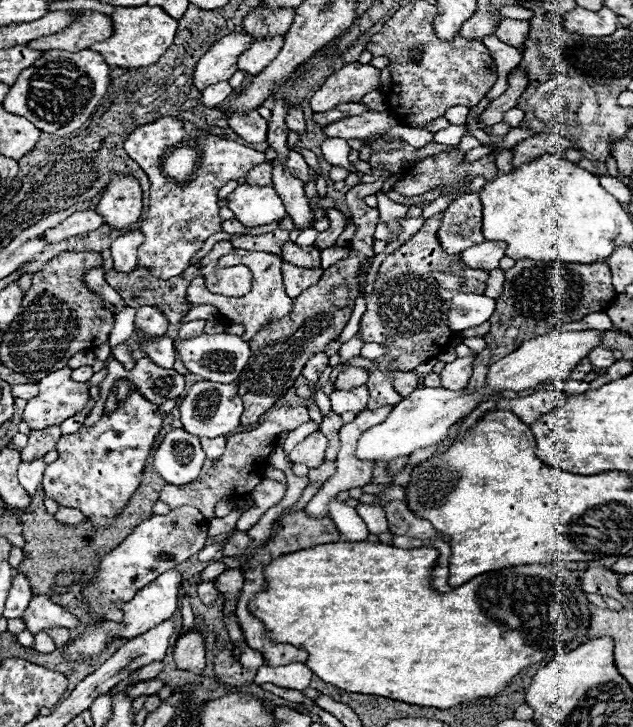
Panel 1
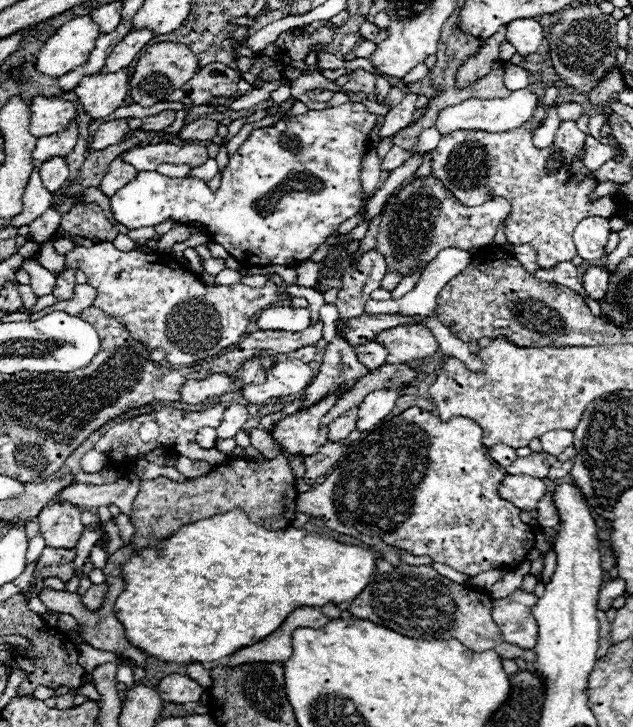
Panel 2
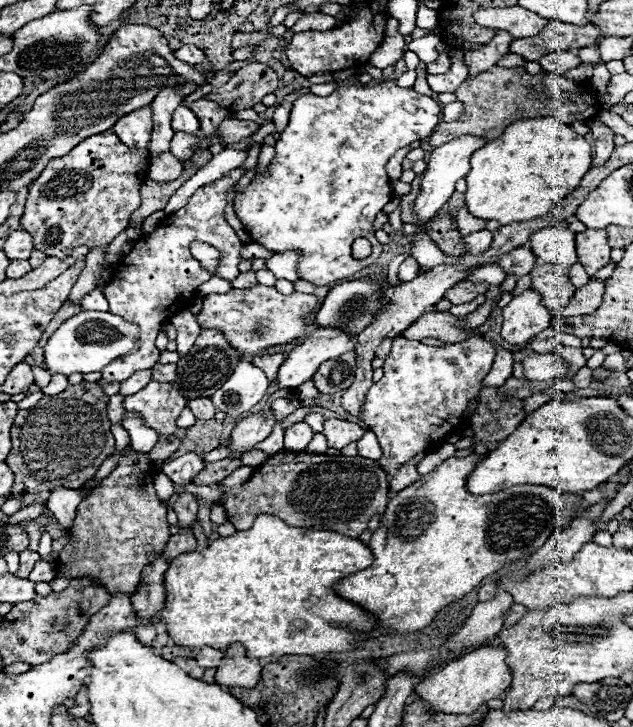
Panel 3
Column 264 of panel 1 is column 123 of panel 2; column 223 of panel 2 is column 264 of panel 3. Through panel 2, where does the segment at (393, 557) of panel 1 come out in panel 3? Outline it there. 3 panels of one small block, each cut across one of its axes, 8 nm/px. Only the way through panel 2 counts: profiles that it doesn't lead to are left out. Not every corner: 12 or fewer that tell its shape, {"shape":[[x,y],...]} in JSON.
{"shape":[[260,514],[164,576],[170,638],[348,654],[378,620],[332,584],[356,538]]}

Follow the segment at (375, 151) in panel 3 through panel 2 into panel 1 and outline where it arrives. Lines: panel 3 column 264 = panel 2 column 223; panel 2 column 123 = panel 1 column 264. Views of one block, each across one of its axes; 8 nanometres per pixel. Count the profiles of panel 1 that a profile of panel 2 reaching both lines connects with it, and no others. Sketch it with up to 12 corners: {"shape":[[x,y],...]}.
{"shape":[[242,184],[228,208],[244,226],[286,216],[274,186]]}

